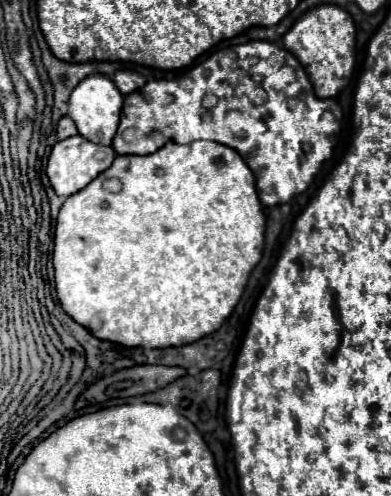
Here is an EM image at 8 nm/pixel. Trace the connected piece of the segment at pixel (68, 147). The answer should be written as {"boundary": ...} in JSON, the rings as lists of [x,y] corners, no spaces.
{"boundary":[[[63,116],[57,124],[57,142],[49,154],[49,162],[47,162],[47,178],[53,186],[53,190],[57,192],[57,196],[71,196],[79,190],[83,190],[97,174],[101,174],[105,168],[111,166],[113,158],[115,158],[115,150],[111,146],[99,146],[99,144],[93,144],[89,140],[85,140],[83,136],[75,136],[77,134],[77,128],[75,128],[75,122],[69,118],[69,116]]]}

